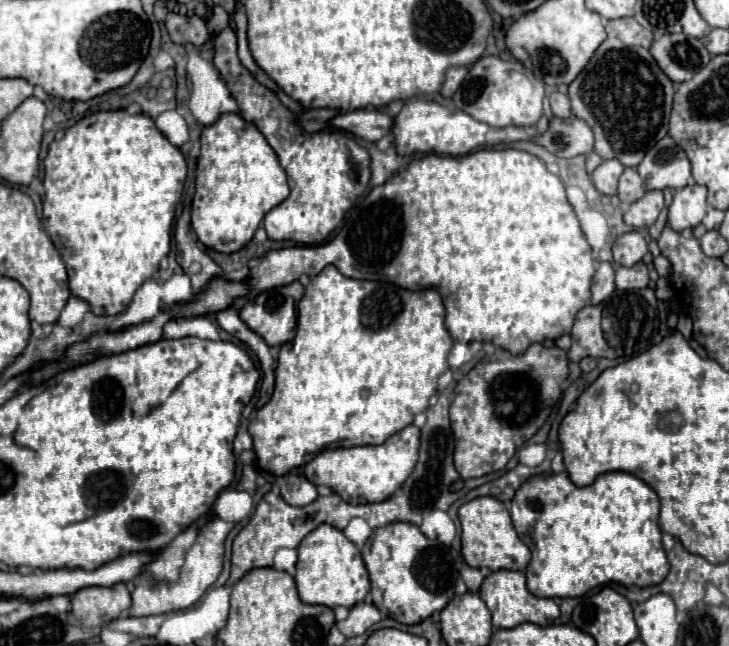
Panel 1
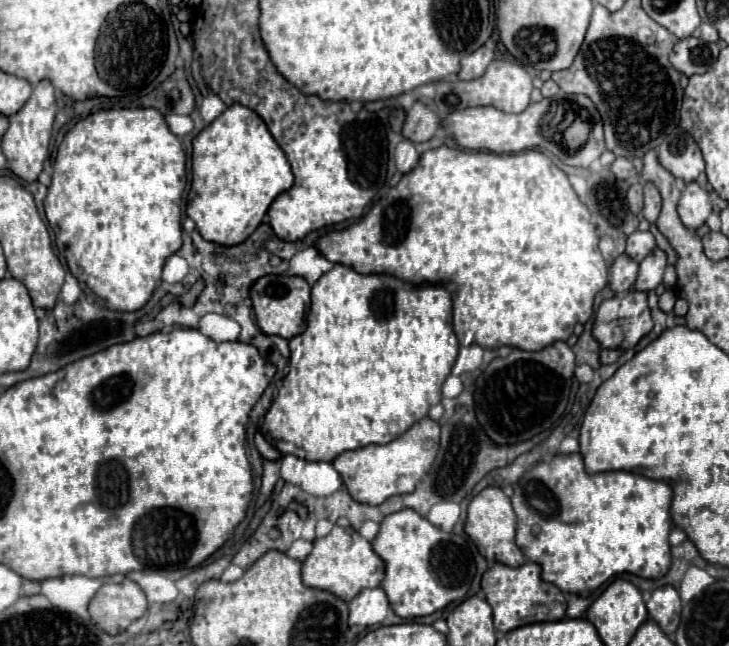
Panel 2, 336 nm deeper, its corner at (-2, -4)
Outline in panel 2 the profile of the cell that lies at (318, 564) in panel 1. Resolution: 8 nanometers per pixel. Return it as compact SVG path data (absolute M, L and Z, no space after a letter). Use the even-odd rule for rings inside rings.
M333 526L333 530L325 538L317 538L313 542L311 554L303 560L303 582L311 588L321 588L341 596L341 600L349 602L363 588L377 588L385 576L385 562L375 554L369 540L365 540L357 530Z

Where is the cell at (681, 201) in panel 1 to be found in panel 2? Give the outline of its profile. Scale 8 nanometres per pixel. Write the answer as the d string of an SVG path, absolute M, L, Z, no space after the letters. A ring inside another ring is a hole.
M689 182L685 192L681 194L679 206L677 206L679 218L687 228L697 230L701 224L705 224L707 216L711 214L711 200L709 194L697 186L697 182Z

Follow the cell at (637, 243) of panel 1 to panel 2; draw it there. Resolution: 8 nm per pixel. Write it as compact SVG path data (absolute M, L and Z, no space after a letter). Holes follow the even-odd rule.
M637 230L627 238L627 254L637 262L641 262L653 248L655 248L655 238L651 232Z

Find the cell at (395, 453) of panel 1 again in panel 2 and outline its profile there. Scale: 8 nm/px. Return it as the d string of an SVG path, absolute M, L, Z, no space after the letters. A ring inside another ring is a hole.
M429 416L421 418L413 428L409 428L403 436L395 438L389 444L369 444L359 450L343 452L335 458L333 466L341 472L341 478L349 490L349 494L363 504L383 504L389 496L413 492L419 480L431 468L439 450L439 424Z

